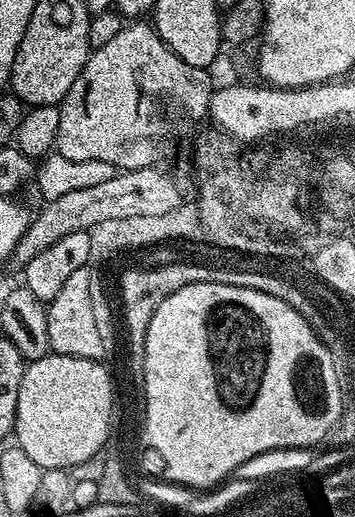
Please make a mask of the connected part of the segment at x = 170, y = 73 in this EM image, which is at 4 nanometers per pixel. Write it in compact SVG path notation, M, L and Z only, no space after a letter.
M129 22L111 41L106 41L106 45L95 48L95 50L89 54L86 65L82 69L82 73L78 73L74 85L70 85L70 93L66 93L66 97L58 105L60 108L61 120L58 126L55 150L62 157L69 158L70 161L104 161L120 171L137 171L143 167L155 167L161 162L160 158L168 151L168 143L164 140L164 134L168 131L168 123L164 117L164 111L160 106L162 106L163 103L173 103L174 106L180 107L181 113L184 114L186 118L201 118L203 120L205 116L207 116L208 106L212 100L212 92L214 90L214 82L212 83L212 79L208 74L209 72L203 67L186 65L186 61L182 61L182 57L178 57L166 44L164 44L162 37L151 22Z

